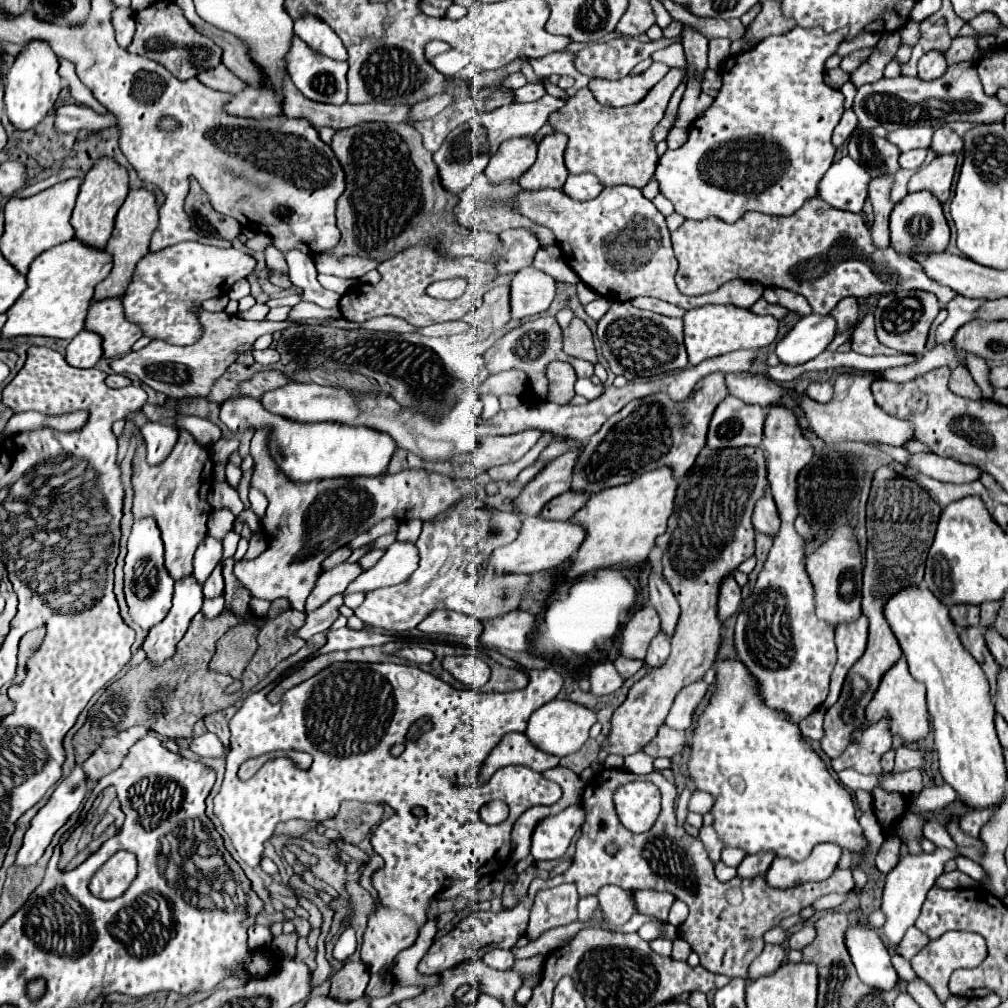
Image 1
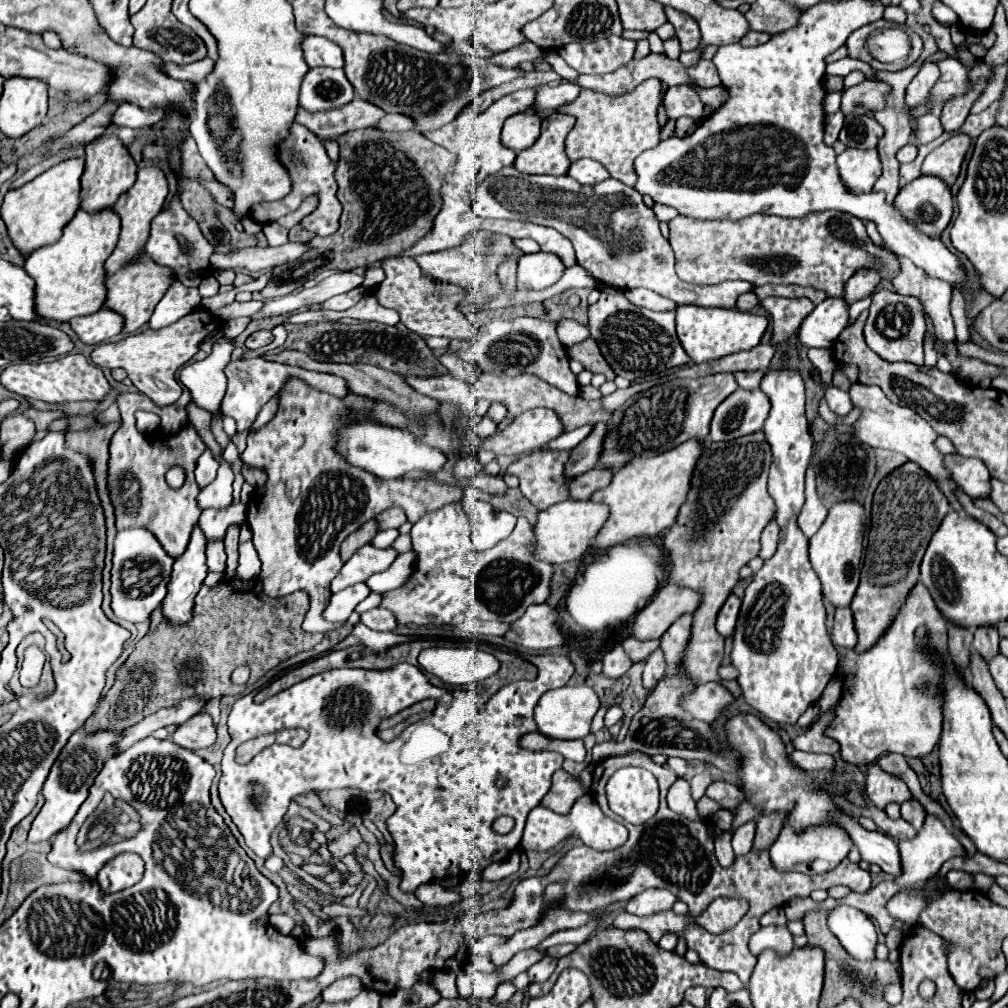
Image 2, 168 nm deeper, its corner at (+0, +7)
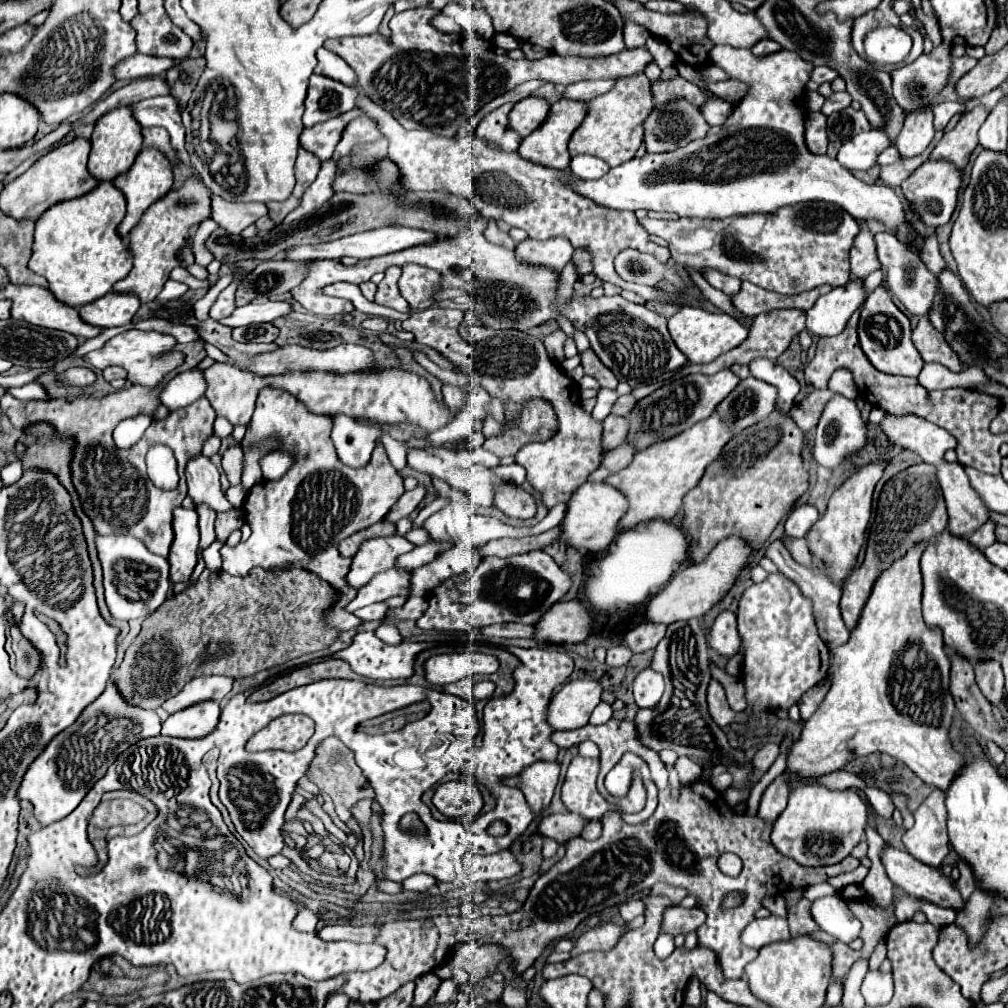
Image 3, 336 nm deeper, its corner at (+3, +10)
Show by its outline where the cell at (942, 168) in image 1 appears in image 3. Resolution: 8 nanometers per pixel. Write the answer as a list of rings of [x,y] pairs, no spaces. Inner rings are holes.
[[[975,107],[961,115],[959,123],[941,137],[941,141],[931,151],[931,159],[947,159],[955,163],[959,169],[963,169],[969,163],[971,153],[975,151],[977,143],[977,131],[981,123],[987,119],[989,109]]]

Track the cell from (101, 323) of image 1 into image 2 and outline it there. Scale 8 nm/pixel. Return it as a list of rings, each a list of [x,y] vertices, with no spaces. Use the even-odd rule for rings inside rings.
[[[144,254],[138,262],[132,262],[130,266],[118,270],[114,276],[110,276],[106,280],[108,294],[106,294],[106,300],[104,300],[104,308],[124,316],[122,334],[134,334],[150,320],[156,304],[160,302],[160,298],[168,290],[172,278],[174,278],[172,270],[168,270],[164,266],[158,266],[156,262],[150,260],[148,254]]]

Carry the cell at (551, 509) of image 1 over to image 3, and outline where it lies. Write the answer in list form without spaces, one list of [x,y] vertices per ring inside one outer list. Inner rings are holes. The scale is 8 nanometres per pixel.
[[[623,441],[621,447],[615,447],[613,451],[609,451],[609,455],[605,455],[603,463],[589,477],[589,481],[605,481],[609,475],[615,475],[617,471],[621,471],[625,465],[631,463],[635,453],[637,453],[637,449],[629,441]]]

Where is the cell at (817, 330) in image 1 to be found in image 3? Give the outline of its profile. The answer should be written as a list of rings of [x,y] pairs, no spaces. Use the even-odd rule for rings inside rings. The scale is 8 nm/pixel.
[[[851,277],[847,285],[821,295],[817,303],[807,311],[809,333],[817,337],[839,335],[845,329],[849,317],[863,307],[865,299],[865,283],[857,277]]]

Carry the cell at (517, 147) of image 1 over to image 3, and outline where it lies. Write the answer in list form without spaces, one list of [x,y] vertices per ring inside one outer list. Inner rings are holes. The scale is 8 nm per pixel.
[[[525,97],[521,99],[513,111],[509,113],[509,121],[511,121],[511,127],[521,135],[521,137],[527,137],[533,129],[537,129],[545,117],[549,113],[549,103],[543,99],[543,97]]]

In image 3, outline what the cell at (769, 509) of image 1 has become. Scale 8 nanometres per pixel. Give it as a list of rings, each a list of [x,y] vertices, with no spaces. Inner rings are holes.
[[[775,541],[769,549],[767,549],[767,557],[779,567],[779,571],[793,583],[797,583],[797,587],[801,589],[801,593],[813,601],[813,611],[815,611],[815,623],[819,629],[821,639],[825,641],[825,645],[829,649],[835,649],[839,645],[843,645],[849,639],[849,629],[845,627],[843,619],[841,619],[841,611],[839,611],[839,599],[841,599],[841,587],[835,585],[833,581],[829,581],[823,573],[815,573],[805,565],[799,565],[793,561],[793,557],[789,555],[789,551],[785,549],[785,545],[781,541]]]

